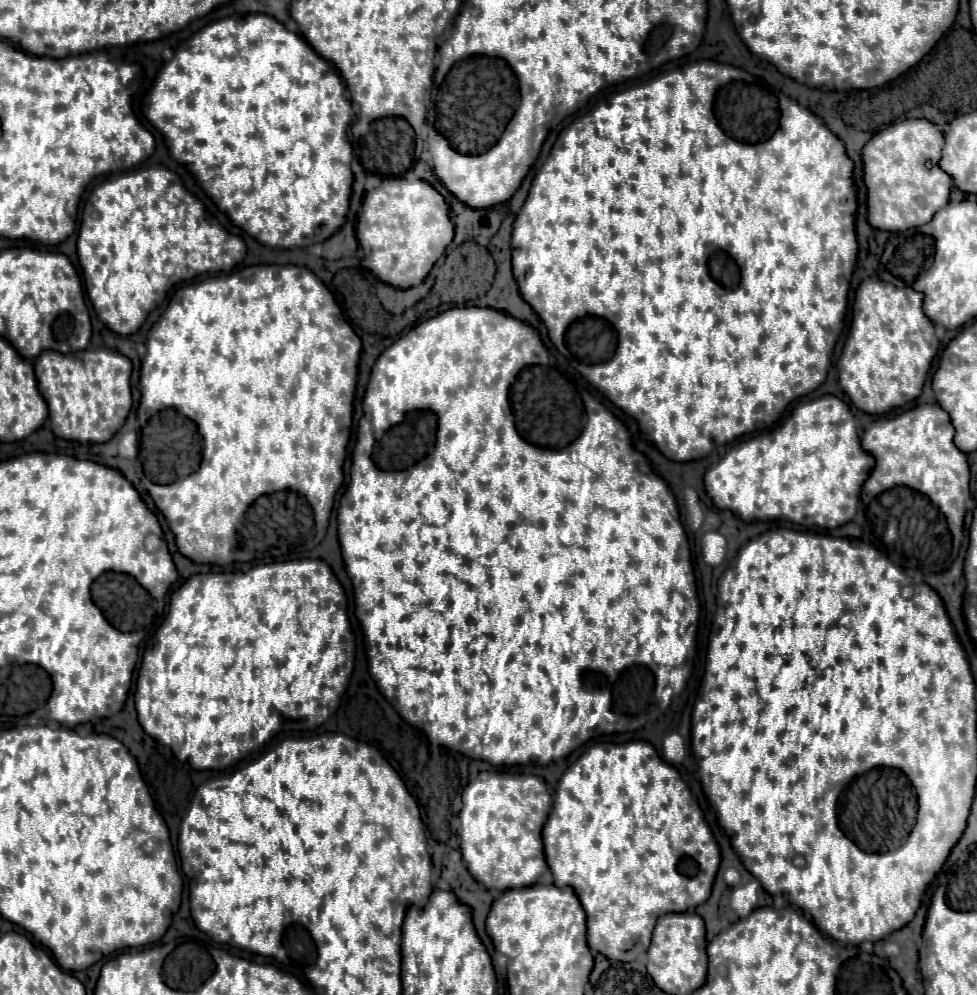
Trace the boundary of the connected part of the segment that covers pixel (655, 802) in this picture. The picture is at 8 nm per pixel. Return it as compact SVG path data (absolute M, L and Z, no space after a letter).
M633 741L633 743L625 743L625 745L611 745L611 743L597 743L593 745L587 753L583 753L575 765L571 765L555 791L555 801L553 801L553 809L549 813L549 819L543 827L543 847L545 847L545 857L547 857L547 865L551 867L553 873L553 885L555 887L573 887L575 895L579 897L585 915L587 915L587 945L591 951L597 951L601 955L605 955L607 959L613 961L635 961L639 955L647 953L649 941L651 941L651 933L653 927L657 923L657 919L665 913L685 913L695 909L697 905L701 905L703 901L707 901L707 897L711 895L711 885L715 879L715 873L719 869L719 847L711 835L711 829L707 827L703 813L697 805L697 801L691 797L689 787L681 781L679 773L675 767L671 767L669 763L665 763L659 753L645 741Z

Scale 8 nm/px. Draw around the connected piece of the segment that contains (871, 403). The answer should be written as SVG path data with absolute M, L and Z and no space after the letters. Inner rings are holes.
M867 279L855 291L853 323L837 371L841 389L857 409L871 415L887 415L921 395L927 371L939 349L935 325L925 317L921 301L923 295L911 287L897 289L879 279ZM925 327L929 343L925 341Z

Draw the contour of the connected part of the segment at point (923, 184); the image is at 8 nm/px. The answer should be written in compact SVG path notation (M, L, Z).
M907 119L871 137L863 147L863 183L867 187L867 221L879 231L907 231L933 219L949 201L951 179L937 167L943 133L925 119Z

